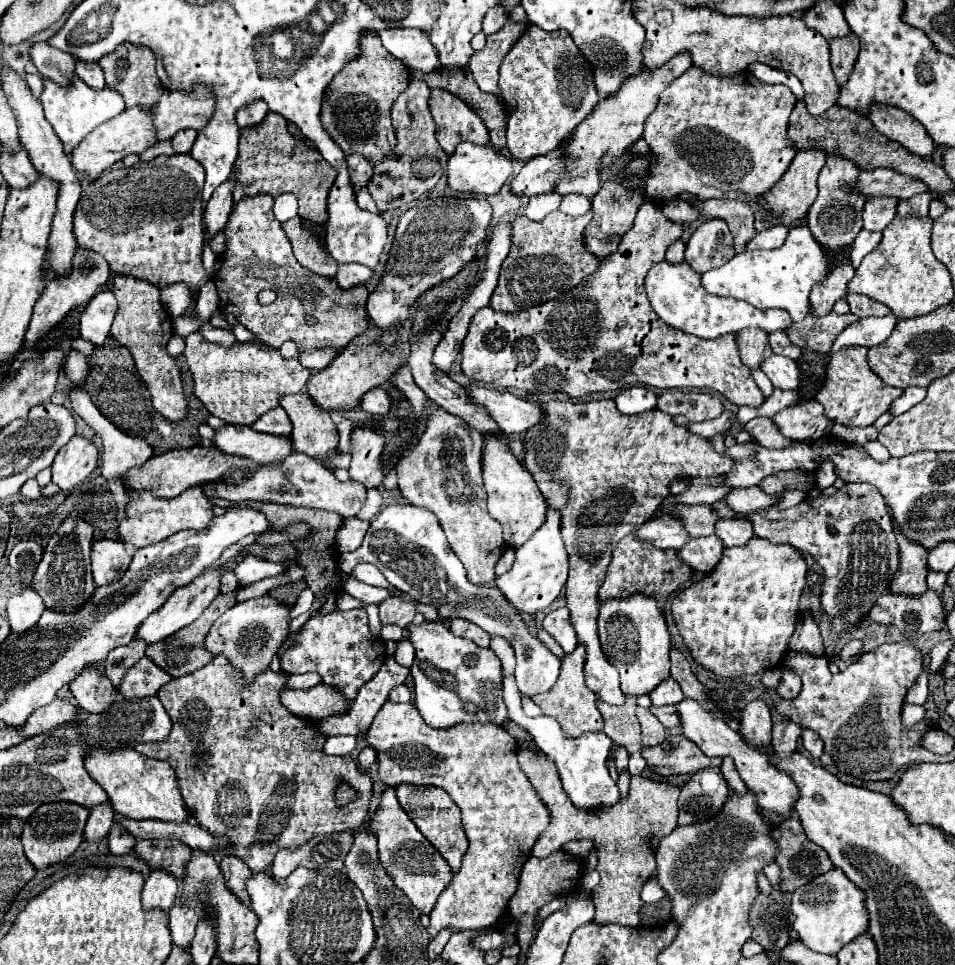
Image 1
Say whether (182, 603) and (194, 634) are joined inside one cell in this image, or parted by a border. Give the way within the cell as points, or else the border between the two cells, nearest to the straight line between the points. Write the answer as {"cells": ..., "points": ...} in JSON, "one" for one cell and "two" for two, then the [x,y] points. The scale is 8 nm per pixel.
{"cells":"two","points":[[188,626],[188,624],[197,620],[202,615],[202,612],[207,610],[209,605],[221,595]]}

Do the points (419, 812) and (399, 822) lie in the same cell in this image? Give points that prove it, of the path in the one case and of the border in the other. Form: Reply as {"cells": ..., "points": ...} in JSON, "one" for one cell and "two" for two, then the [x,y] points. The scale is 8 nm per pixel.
{"cells":"two","points":[[395,788],[400,806],[406,811],[412,822],[416,824],[418,830],[446,859],[453,873]]}

